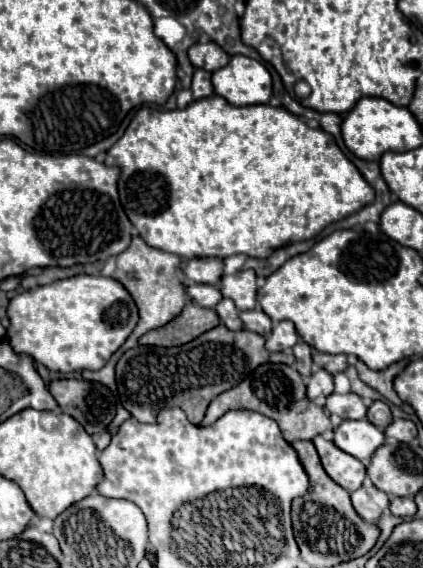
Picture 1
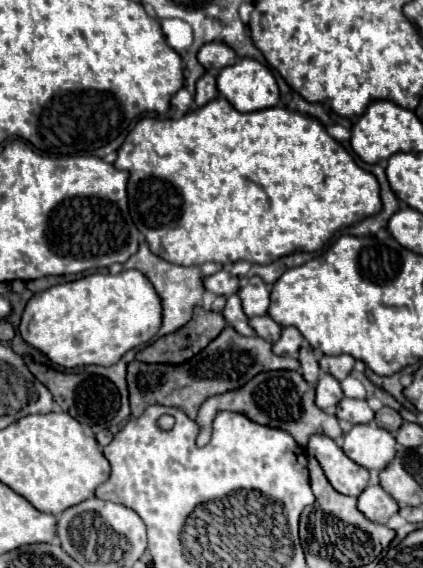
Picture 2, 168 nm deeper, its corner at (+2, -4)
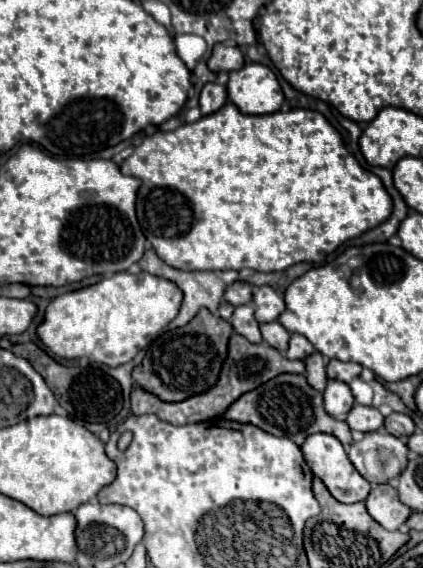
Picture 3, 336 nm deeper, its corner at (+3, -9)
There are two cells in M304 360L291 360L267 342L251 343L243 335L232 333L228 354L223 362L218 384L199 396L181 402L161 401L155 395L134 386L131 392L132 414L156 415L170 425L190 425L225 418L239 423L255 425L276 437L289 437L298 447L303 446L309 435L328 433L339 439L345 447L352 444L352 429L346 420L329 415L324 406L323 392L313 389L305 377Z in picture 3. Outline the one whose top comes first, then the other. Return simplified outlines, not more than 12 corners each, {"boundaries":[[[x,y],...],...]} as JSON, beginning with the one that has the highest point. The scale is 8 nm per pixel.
{"boundaries":[[[232,333],[218,384],[181,402],[134,386],[132,414],[170,425],[222,418],[245,393],[305,374],[267,342]],[[281,374],[239,397],[222,418],[298,447],[328,433],[352,444],[304,374]]]}

